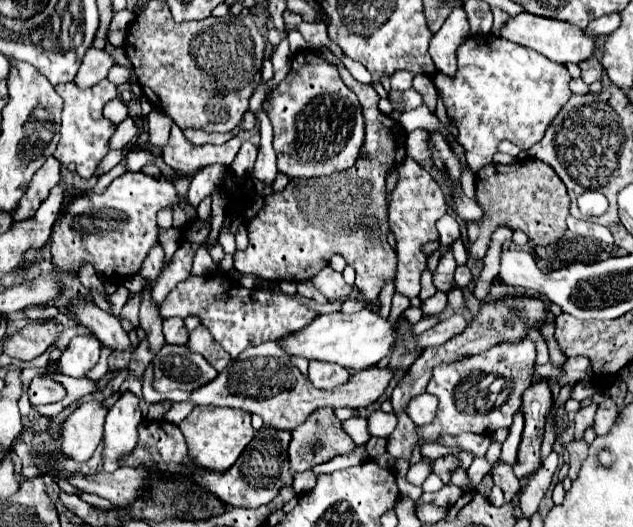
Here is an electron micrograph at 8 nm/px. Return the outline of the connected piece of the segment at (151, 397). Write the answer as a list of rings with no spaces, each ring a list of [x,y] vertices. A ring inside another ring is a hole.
[[[149,363],[146,370],[145,370],[145,375],[143,376],[143,396],[146,401],[149,403],[156,403],[160,402],[163,400],[168,400],[169,398],[165,394],[161,394],[156,392],[153,387],[153,364]]]

